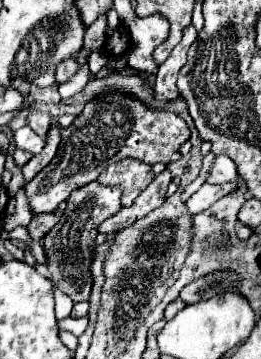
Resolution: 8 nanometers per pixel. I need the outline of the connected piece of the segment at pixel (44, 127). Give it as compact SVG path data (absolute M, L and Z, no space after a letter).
M32 112L30 118L28 118L28 124L30 124L30 128L32 128L38 136L46 138L46 134L48 134L48 130L50 130L50 124L52 124L52 116L50 116L50 114L40 114L40 112Z

